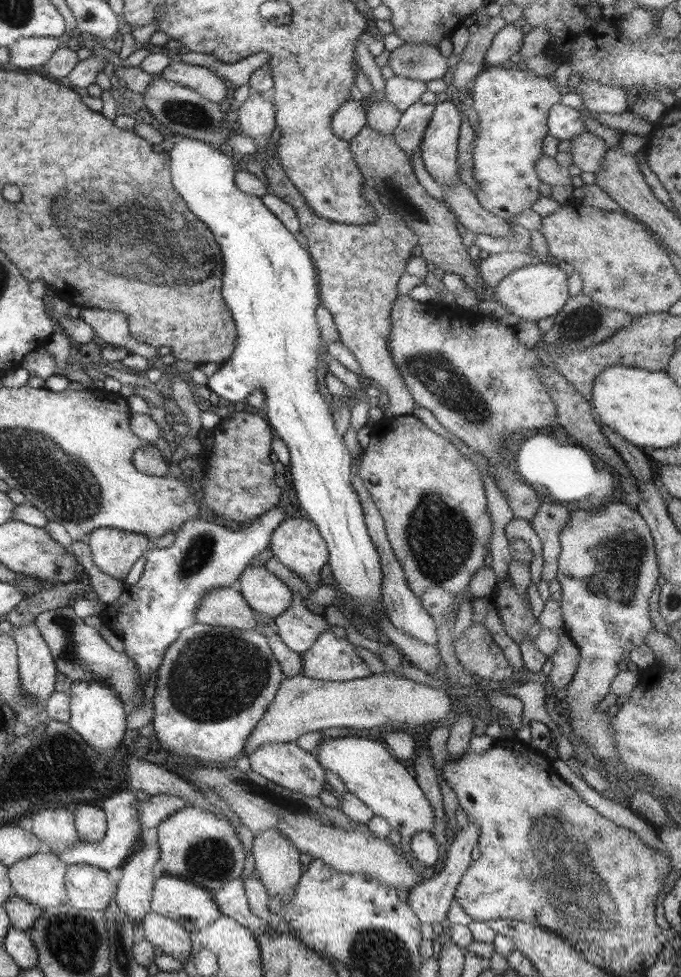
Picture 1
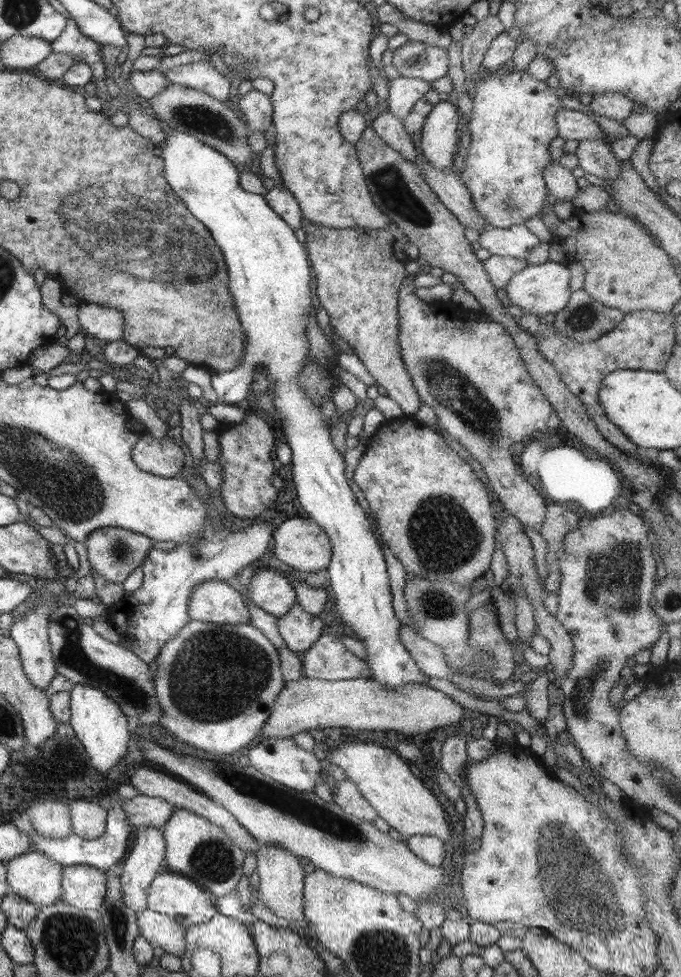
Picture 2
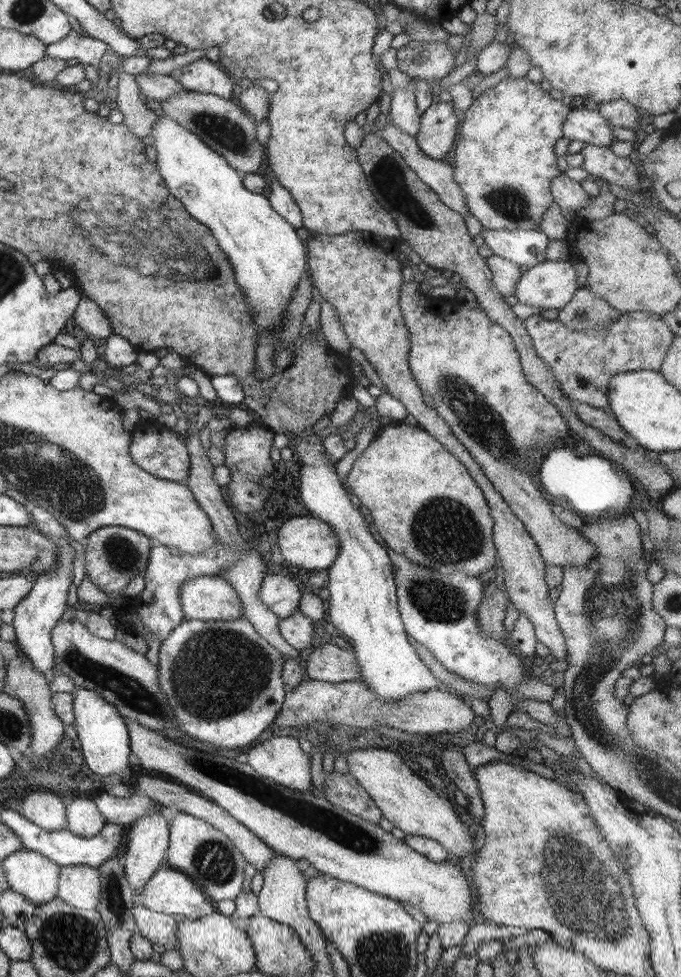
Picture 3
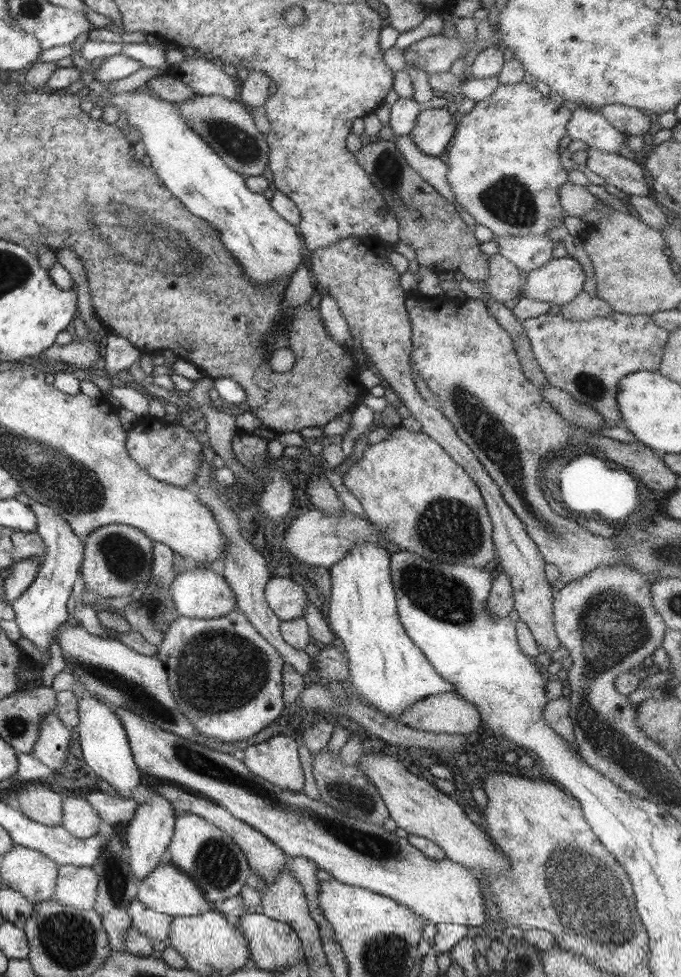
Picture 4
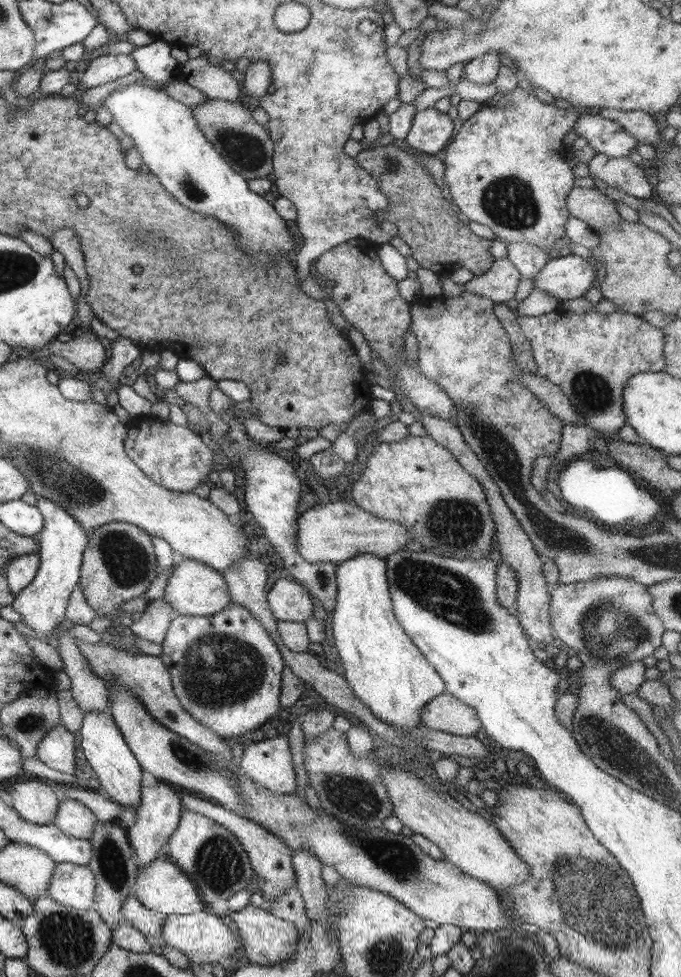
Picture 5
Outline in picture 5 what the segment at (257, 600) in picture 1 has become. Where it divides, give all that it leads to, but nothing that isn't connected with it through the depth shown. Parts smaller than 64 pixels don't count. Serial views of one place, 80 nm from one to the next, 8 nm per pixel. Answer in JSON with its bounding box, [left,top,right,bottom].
[266,574,313,622]

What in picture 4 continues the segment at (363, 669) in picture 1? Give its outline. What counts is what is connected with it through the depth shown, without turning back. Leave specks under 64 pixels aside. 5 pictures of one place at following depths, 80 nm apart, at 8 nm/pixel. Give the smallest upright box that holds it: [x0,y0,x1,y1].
[312,646,350,683]

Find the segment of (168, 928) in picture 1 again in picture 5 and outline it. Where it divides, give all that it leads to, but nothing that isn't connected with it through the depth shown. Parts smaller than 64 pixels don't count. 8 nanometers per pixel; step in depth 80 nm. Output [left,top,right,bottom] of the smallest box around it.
[120,896,165,938]

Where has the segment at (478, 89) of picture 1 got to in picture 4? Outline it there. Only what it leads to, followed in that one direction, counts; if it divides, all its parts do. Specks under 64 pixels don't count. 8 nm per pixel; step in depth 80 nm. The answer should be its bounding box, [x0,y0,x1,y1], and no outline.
[444,82,570,236]

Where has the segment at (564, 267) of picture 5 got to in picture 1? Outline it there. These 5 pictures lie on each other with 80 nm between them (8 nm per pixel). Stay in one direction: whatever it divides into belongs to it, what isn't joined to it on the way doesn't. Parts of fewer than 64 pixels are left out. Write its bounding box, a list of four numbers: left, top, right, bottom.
[492,262,570,325]

